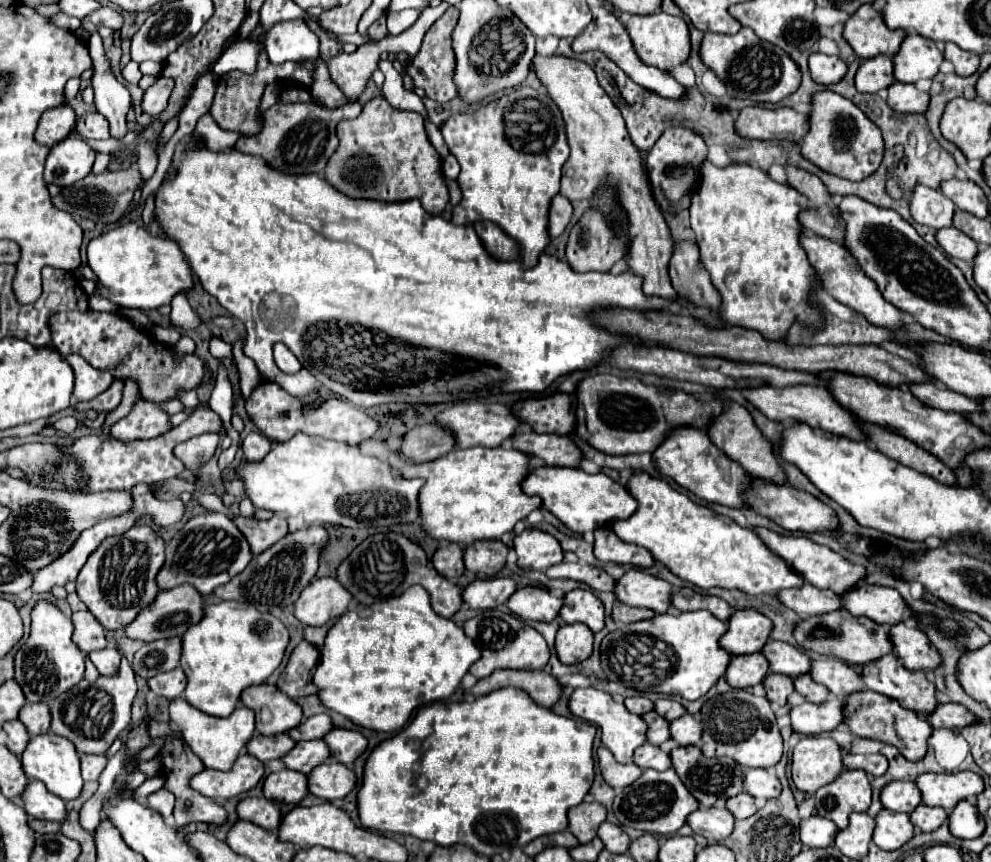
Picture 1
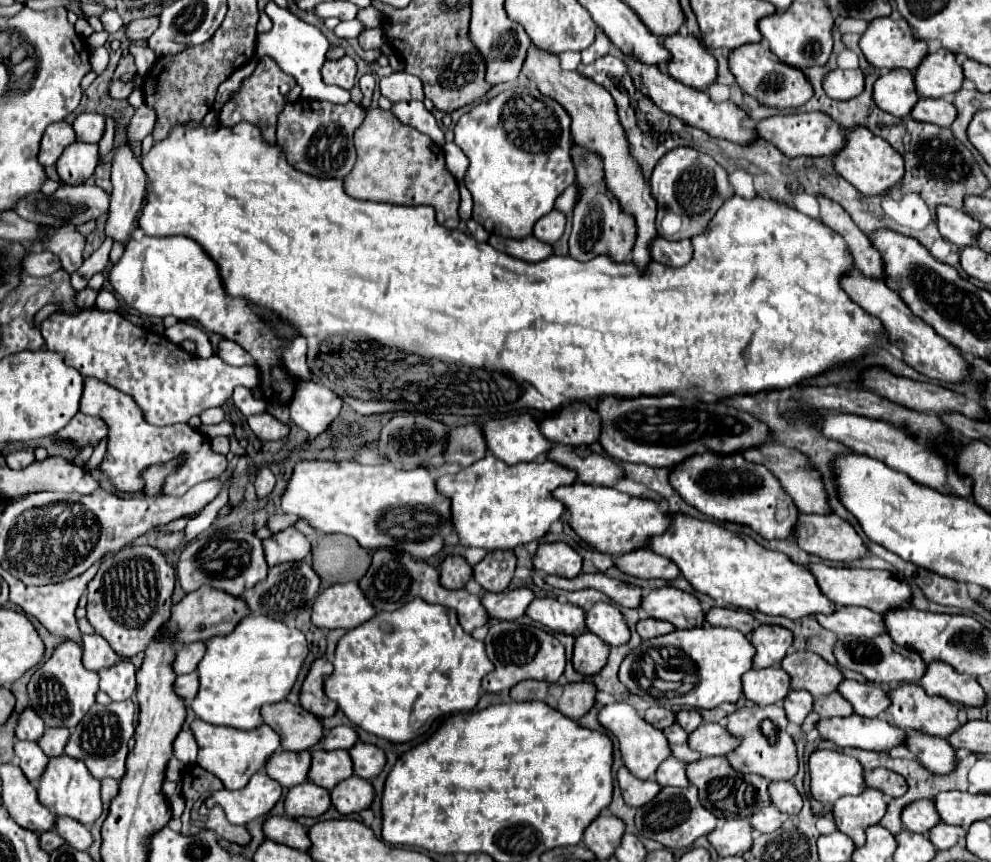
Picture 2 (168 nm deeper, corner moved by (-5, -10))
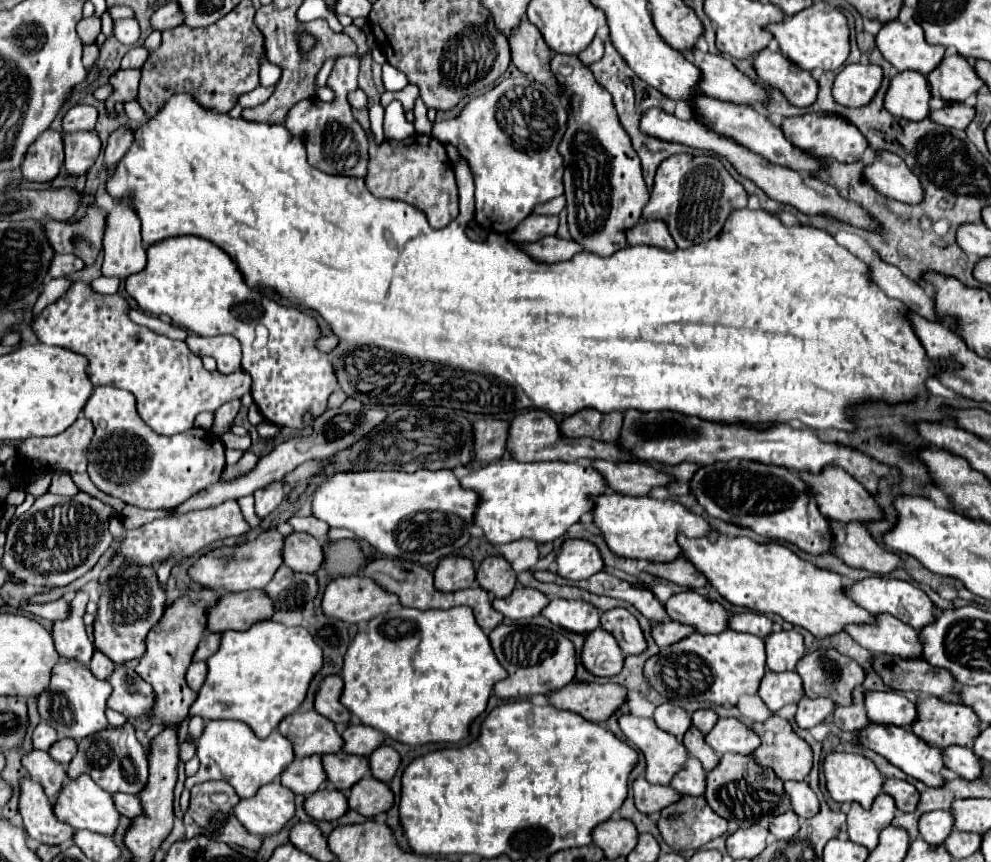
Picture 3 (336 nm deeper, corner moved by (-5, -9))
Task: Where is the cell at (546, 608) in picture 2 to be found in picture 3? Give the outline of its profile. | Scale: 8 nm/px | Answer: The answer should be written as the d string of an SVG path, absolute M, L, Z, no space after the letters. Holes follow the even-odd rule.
M555 598L547 604L547 608L543 608L541 614L555 626L577 634L589 634L599 628L599 610L583 600Z

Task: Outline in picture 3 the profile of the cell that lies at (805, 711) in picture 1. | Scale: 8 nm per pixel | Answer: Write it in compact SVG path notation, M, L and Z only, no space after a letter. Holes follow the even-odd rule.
M869 724L867 728L863 728L863 732L857 732L857 742L863 748L869 748L869 750L881 754L891 764L901 768L905 774L925 782L927 786L941 786L943 784L941 750L927 746L921 738L917 738L913 732L909 732L905 728L895 728L895 726L885 726L885 724Z

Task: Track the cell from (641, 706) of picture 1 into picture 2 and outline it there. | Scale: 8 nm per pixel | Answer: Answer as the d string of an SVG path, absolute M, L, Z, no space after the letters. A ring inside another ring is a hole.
M651 707L651 709L647 709L647 713L645 713L645 721L651 723L655 729L665 729L665 727L673 725L675 719L677 719L677 717L675 717L675 711L665 709L665 707Z

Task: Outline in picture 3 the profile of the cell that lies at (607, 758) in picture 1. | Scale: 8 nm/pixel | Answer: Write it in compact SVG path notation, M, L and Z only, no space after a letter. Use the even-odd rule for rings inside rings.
M643 776L633 780L633 796L635 796L635 806L643 814L659 812L661 808L679 800L679 794L671 786L653 786Z

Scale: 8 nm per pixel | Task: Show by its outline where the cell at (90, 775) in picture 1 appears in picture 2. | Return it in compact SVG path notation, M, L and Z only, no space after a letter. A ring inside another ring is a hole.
M101 781L101 797L103 797L103 803L111 803L111 799L119 793L119 783L117 781Z

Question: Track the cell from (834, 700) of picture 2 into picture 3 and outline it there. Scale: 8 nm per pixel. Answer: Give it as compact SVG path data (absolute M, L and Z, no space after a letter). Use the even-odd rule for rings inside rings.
M863 686L855 688L853 696L851 696L851 704L849 706L835 706L835 712L831 714L833 724L841 730L861 730L869 724L865 708L863 708Z

